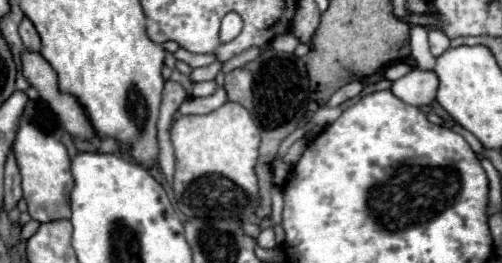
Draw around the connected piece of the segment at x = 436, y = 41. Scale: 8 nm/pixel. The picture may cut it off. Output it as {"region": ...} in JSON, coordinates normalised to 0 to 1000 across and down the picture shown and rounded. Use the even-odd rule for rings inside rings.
{"region":[[[857,114],[857,122],[853,122],[853,152],[857,152],[857,198],[861,198],[861,213],[869,213],[869,221],[896,183],[896,152],[888,144],[888,129],[880,129],[880,122],[873,122],[873,114]]]}

